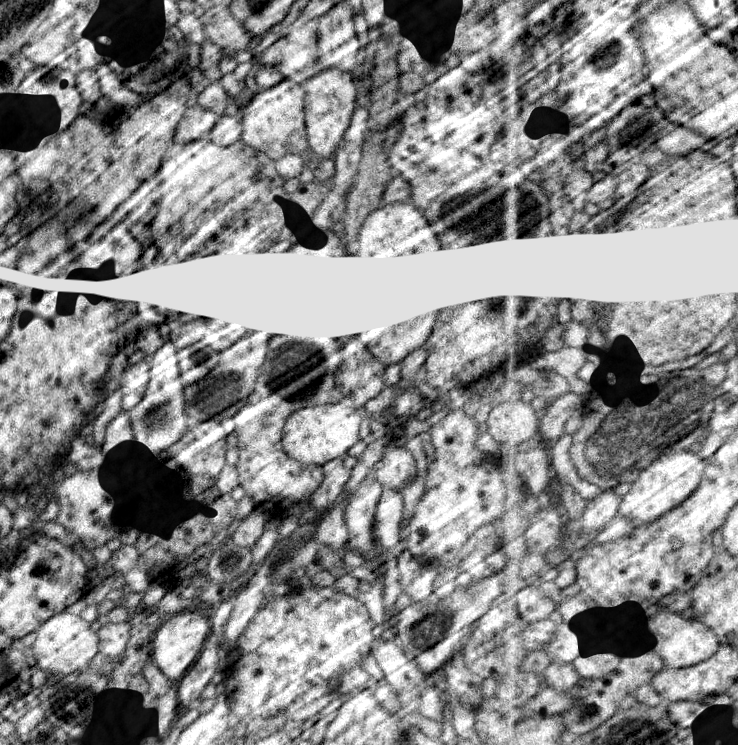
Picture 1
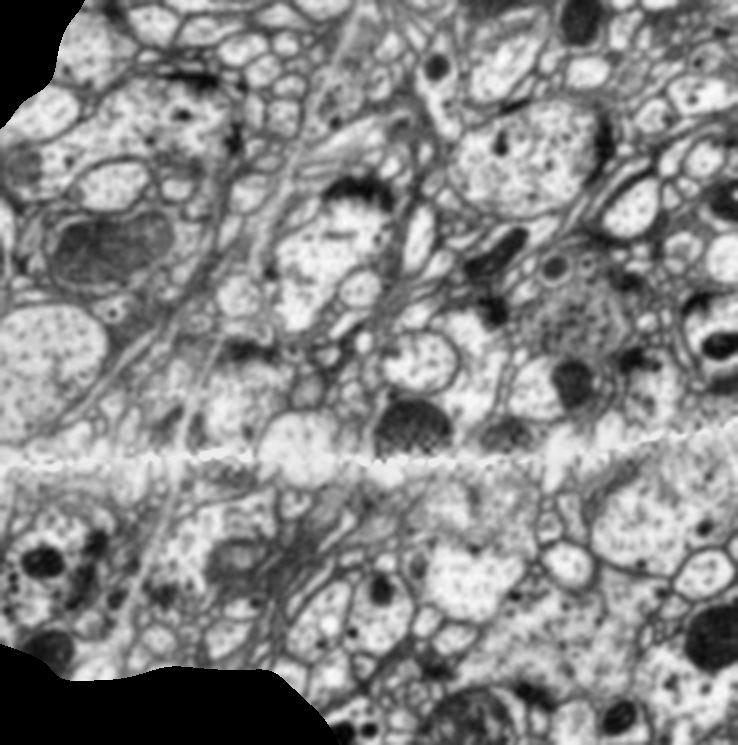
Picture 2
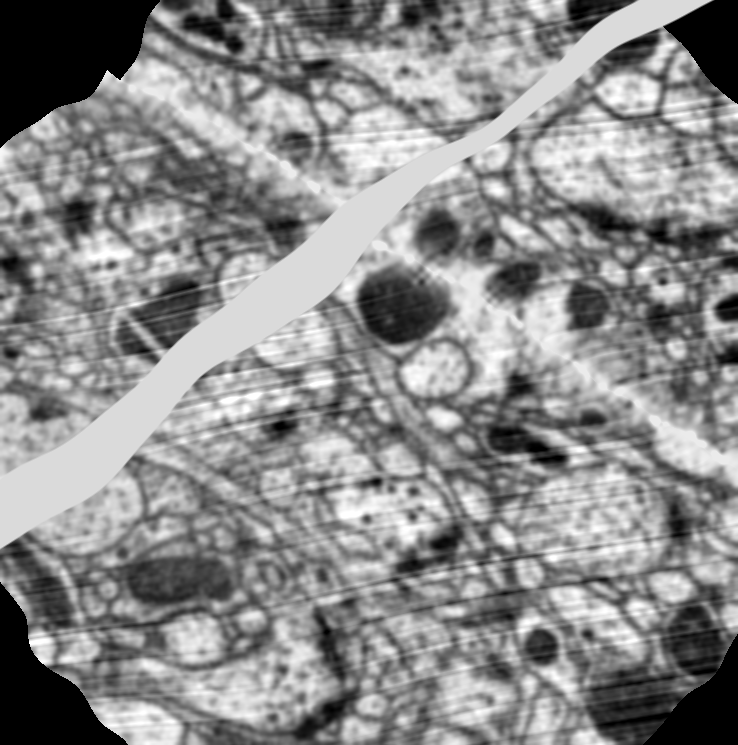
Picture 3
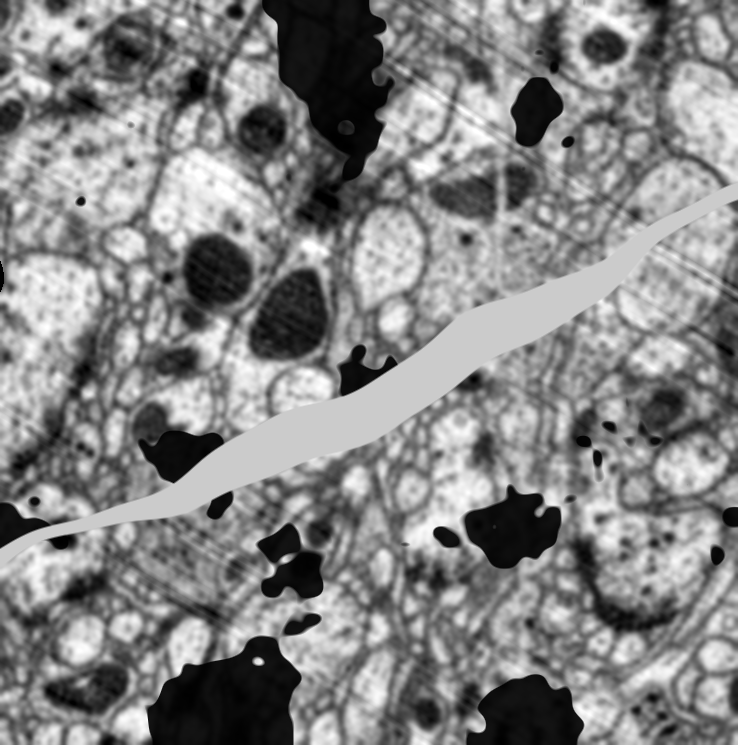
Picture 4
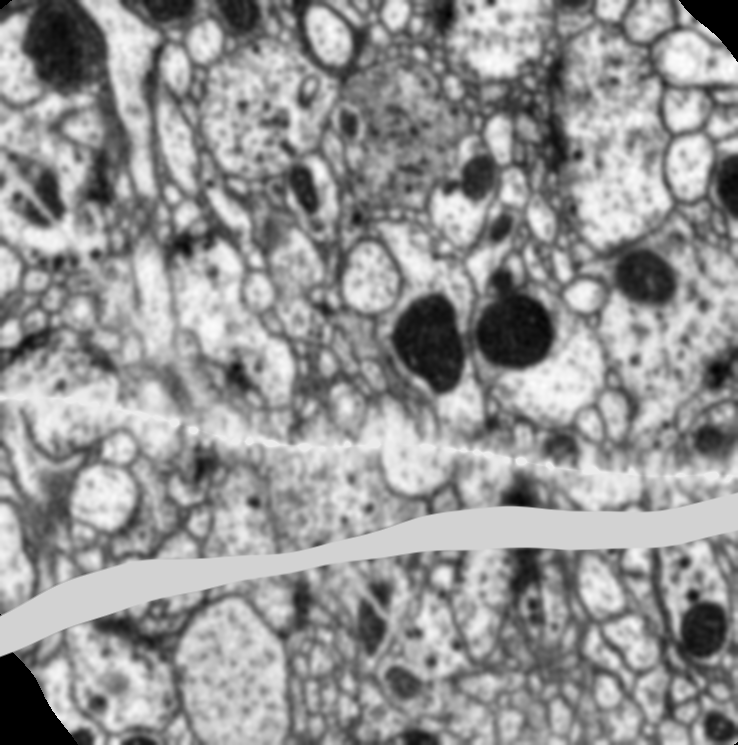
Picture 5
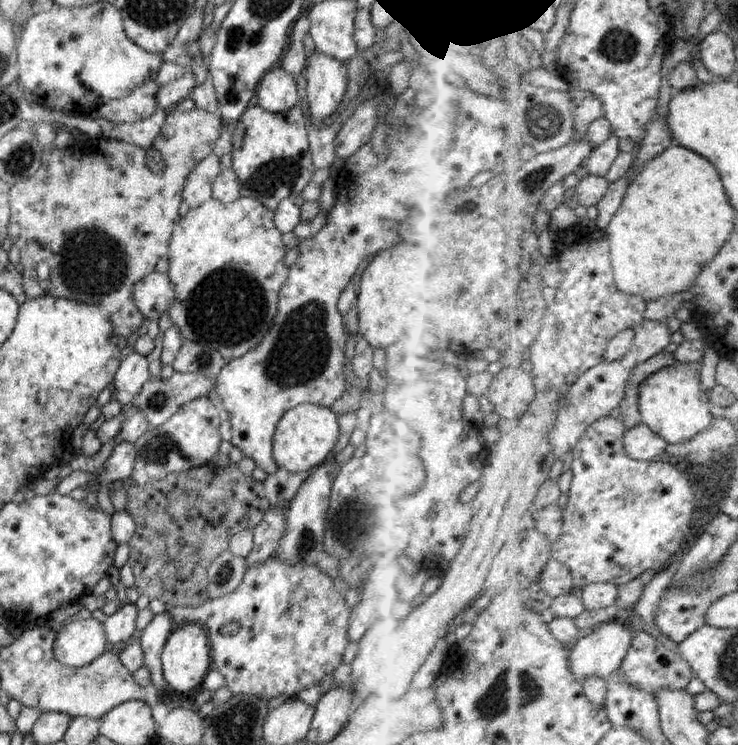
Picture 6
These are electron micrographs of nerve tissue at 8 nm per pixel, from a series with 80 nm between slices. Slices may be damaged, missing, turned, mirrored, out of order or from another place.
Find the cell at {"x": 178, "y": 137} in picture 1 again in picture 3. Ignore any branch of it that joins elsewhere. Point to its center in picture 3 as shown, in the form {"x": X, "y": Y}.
{"x": 355, "y": 95}

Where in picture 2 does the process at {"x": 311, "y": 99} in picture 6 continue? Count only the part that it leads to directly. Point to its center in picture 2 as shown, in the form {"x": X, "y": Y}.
{"x": 319, "y": 626}

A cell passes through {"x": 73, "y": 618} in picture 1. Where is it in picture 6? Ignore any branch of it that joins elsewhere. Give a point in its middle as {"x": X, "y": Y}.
{"x": 76, "y": 645}

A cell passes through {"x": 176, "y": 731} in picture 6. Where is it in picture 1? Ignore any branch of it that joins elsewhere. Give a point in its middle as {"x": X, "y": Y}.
{"x": 201, "y": 739}

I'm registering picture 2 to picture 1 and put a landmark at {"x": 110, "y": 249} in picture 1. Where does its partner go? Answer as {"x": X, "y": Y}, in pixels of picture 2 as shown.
{"x": 574, "y": 578}

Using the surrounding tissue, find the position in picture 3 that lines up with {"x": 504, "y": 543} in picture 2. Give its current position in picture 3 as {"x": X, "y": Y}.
{"x": 445, "y": 184}

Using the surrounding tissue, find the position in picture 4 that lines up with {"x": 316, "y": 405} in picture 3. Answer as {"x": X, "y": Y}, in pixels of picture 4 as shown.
{"x": 415, "y": 338}

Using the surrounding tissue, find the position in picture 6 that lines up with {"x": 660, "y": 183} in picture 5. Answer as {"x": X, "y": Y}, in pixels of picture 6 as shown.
{"x": 21, "y": 327}

